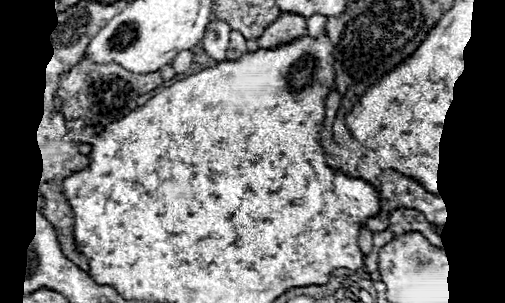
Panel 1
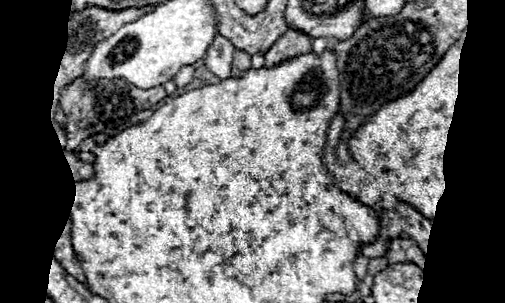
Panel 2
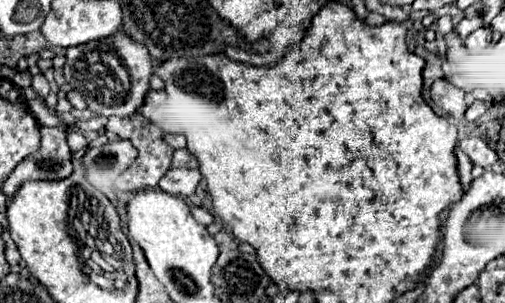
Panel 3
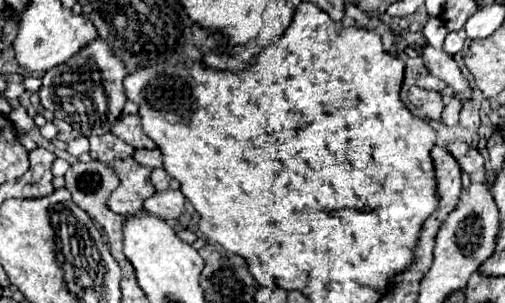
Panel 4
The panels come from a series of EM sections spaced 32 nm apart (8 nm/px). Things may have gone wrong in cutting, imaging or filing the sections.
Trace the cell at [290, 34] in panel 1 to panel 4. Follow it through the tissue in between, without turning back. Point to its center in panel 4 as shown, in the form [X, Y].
[130, 129]

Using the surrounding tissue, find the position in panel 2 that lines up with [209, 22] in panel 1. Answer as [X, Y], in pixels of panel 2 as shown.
[215, 39]

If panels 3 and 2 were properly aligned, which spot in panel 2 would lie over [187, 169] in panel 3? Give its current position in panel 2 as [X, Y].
[230, 66]

